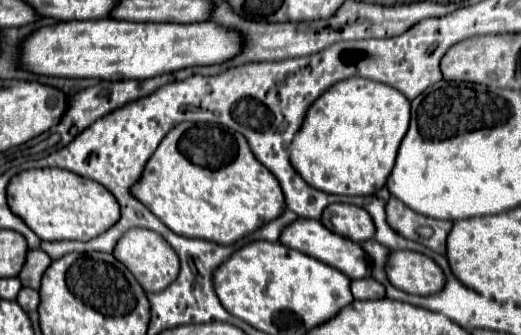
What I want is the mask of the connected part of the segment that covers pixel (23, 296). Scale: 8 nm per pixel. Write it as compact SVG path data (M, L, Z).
M21 288L21 290L19 290L19 296L17 296L17 302L21 304L21 308L23 308L25 312L37 310L37 306L39 306L39 292L29 290L29 288Z

